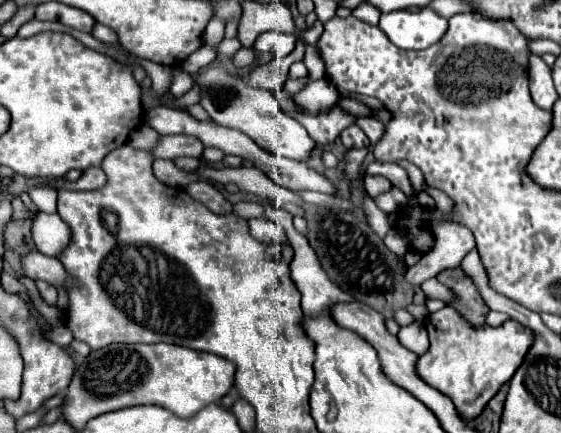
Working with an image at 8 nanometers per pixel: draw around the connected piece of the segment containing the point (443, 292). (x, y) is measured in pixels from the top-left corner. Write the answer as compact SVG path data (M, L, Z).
M431 278L431 280L423 282L421 290L423 290L423 294L425 294L427 300L433 300L433 298L443 300L443 302L451 302L453 300L453 292L447 286L443 286L437 278Z

